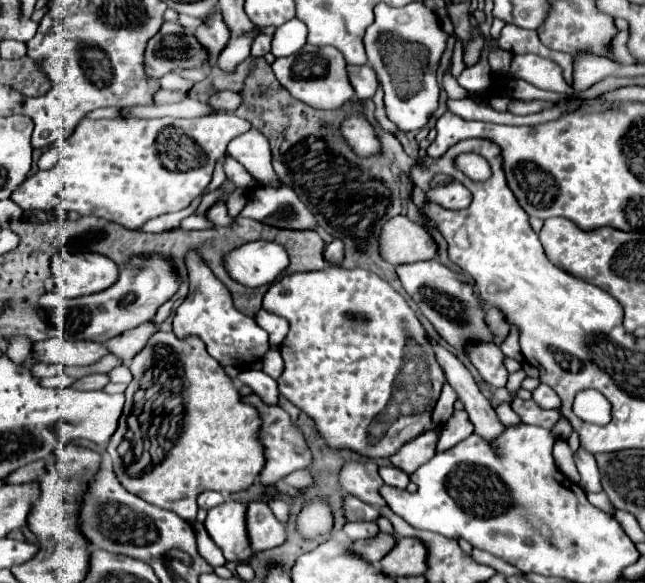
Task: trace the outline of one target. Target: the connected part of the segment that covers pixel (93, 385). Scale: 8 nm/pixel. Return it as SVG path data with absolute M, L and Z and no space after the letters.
M92 373L92 375L86 375L86 377L82 377L82 379L78 379L78 381L74 381L74 389L78 389L78 391L90 391L90 389L104 389L104 385L108 383L110 379L108 379L108 375L104 375L104 373Z

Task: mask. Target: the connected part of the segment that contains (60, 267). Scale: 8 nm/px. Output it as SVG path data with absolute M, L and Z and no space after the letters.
M54 253L52 277L56 293L64 297L80 297L108 289L118 279L118 265L102 253Z

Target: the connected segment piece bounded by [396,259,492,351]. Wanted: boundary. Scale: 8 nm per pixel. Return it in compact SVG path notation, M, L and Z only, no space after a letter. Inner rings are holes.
M436 259L418 261L410 265L398 265L396 273L402 281L402 287L414 299L422 315L434 325L440 337L448 341L452 347L456 347L458 351L464 351L462 345L466 345L466 341L472 341L472 339L492 341L490 329L484 323L484 309L480 307L478 299L474 297L472 285L466 281L462 273L448 269ZM420 289L422 289L422 295L420 295Z

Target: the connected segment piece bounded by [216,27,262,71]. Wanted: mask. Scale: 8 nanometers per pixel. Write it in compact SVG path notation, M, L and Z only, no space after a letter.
M254 27L254 33L246 33L246 37L232 37L226 45L226 49L220 53L216 65L224 71L232 71L240 61L244 61L250 55L250 45L256 35L260 35L262 29Z

